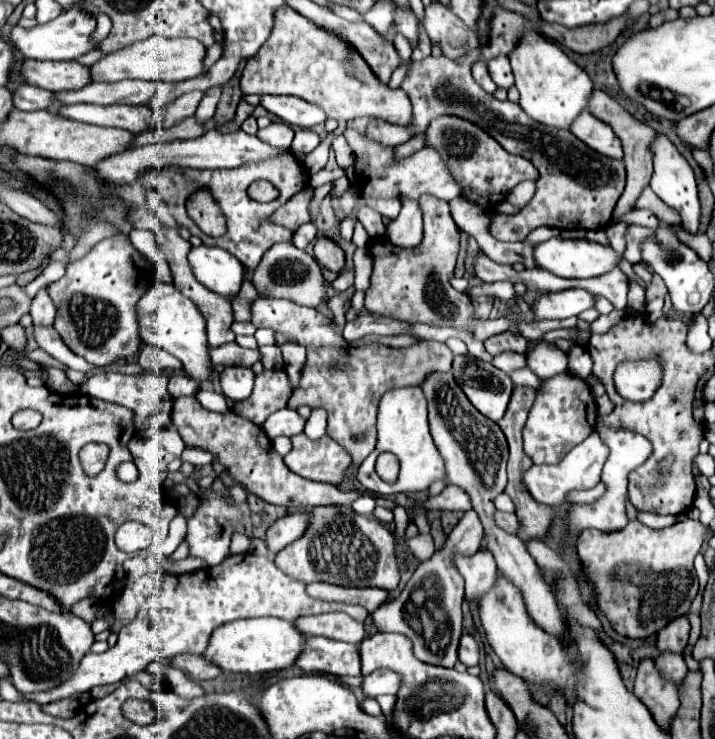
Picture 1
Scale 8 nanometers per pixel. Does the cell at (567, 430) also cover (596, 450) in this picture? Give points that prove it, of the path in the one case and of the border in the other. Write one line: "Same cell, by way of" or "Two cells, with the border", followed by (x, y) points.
Two cells, with the border (534, 465), (558, 464), (575, 446), (577, 446), (577, 444), (581, 444), (581, 442), (583, 442), (585, 438), (588, 438), (594, 431), (597, 430)

